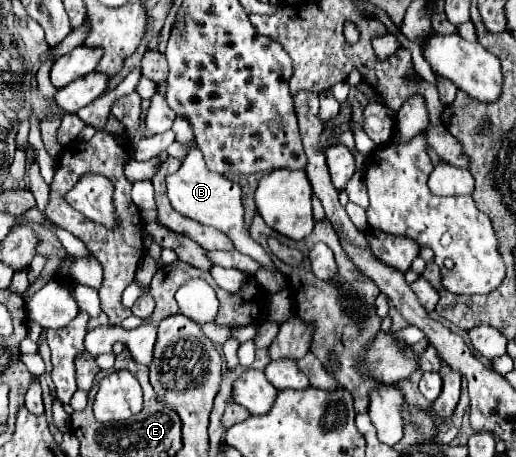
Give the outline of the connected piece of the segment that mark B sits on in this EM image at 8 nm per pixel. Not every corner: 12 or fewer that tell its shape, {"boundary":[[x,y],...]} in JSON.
{"boundary":[[199,146],[167,176],[173,208],[225,232],[275,268],[245,226],[241,186],[211,172]]}

